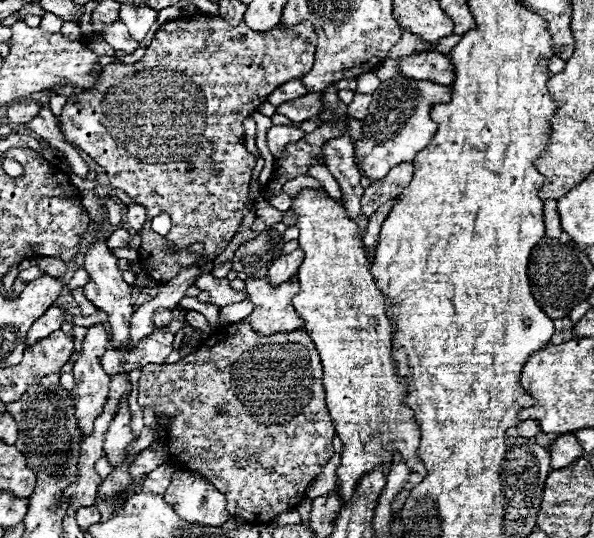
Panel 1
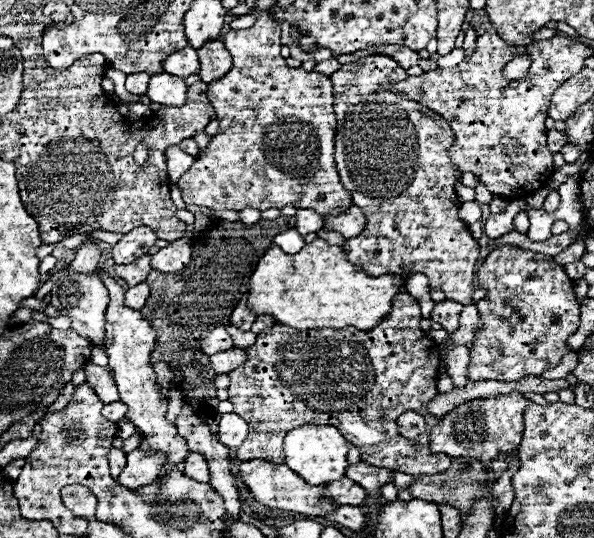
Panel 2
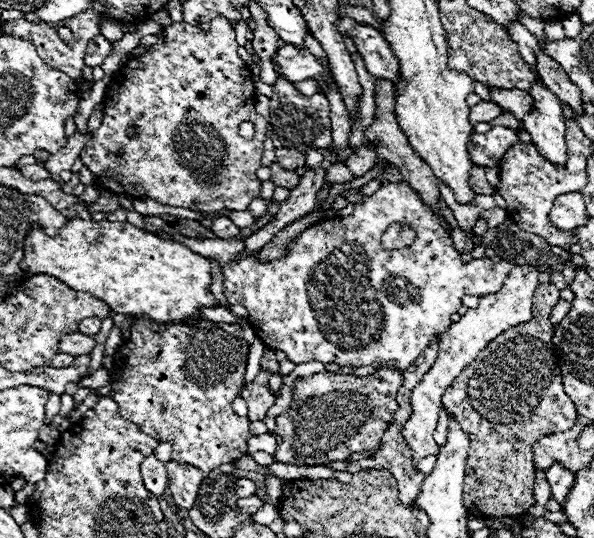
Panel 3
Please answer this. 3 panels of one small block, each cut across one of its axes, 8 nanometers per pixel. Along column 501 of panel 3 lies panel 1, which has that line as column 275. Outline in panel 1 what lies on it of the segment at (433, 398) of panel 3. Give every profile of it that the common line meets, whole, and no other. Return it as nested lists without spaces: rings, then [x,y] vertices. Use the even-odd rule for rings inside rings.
[[[266,276],[256,280],[248,278],[246,292],[248,300],[254,304],[254,310],[246,320],[260,336],[272,336],[302,328],[304,322],[292,306],[292,298],[298,294],[296,278],[280,284],[278,288],[272,288],[266,282]]]

